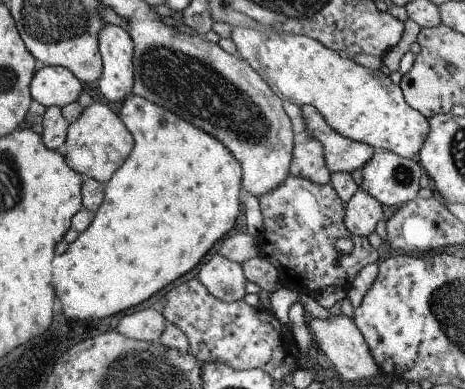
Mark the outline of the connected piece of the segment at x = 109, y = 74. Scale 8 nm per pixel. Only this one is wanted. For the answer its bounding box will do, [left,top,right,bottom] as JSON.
[97,24,134,103]

